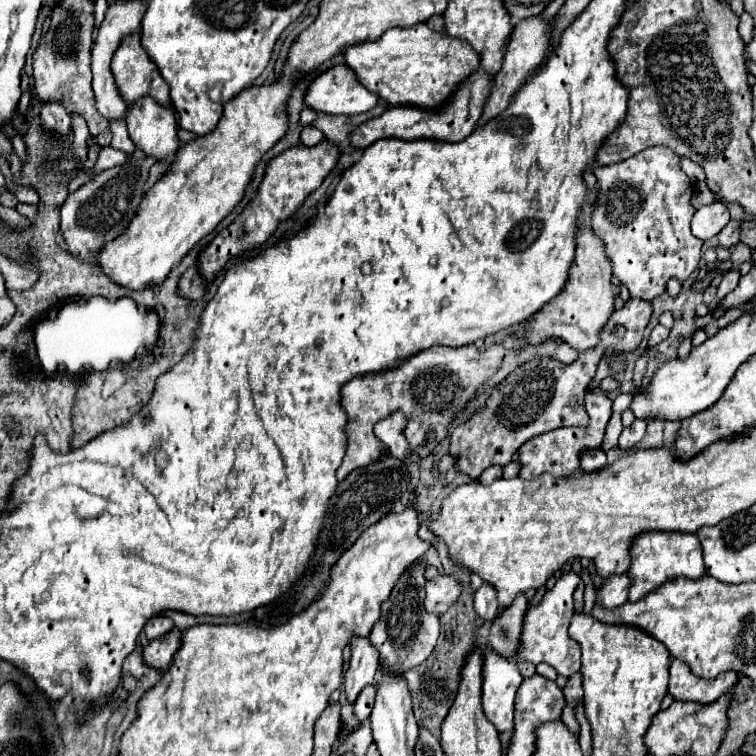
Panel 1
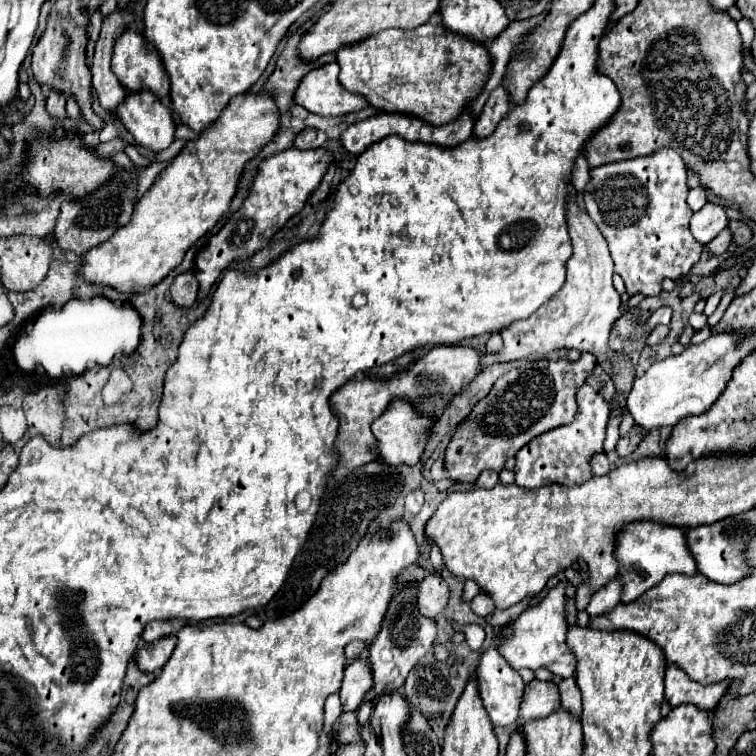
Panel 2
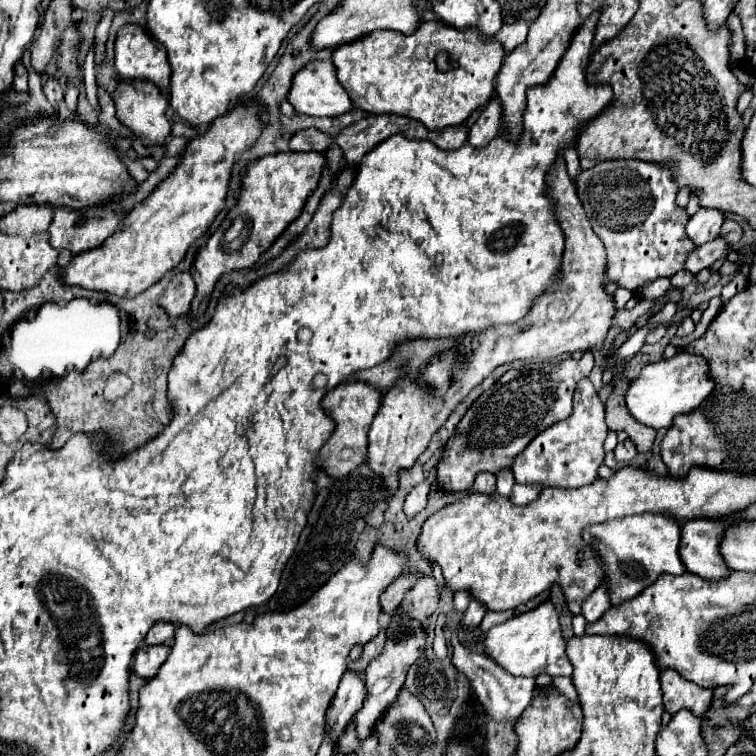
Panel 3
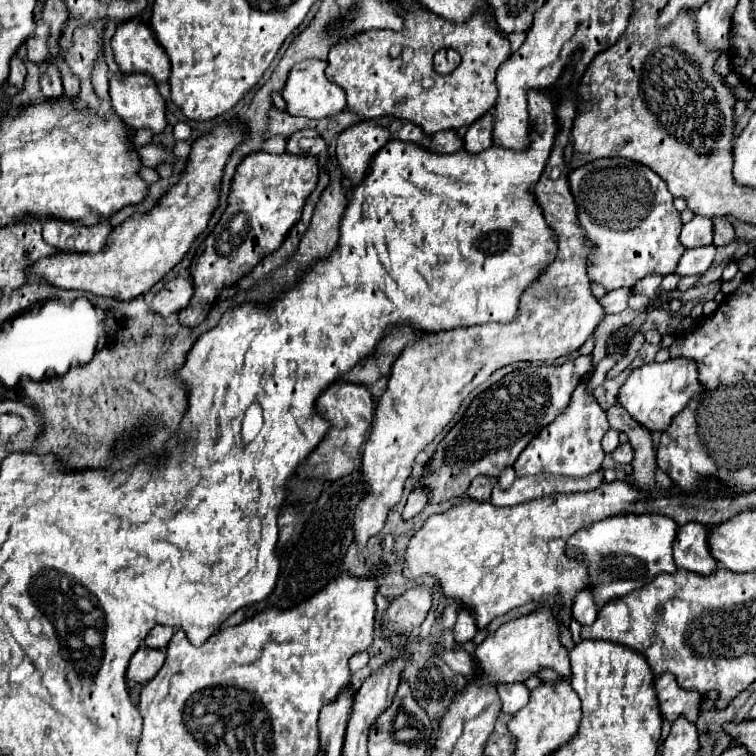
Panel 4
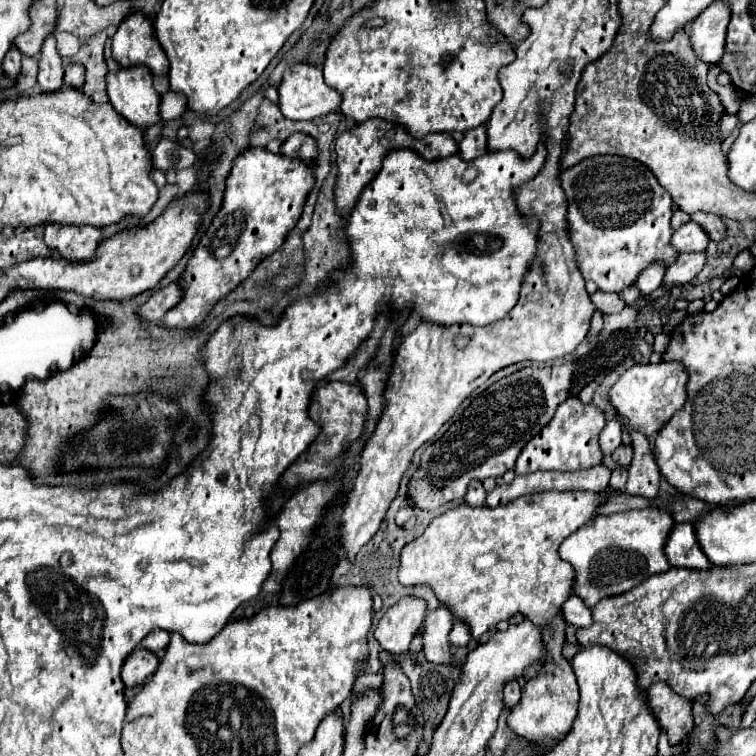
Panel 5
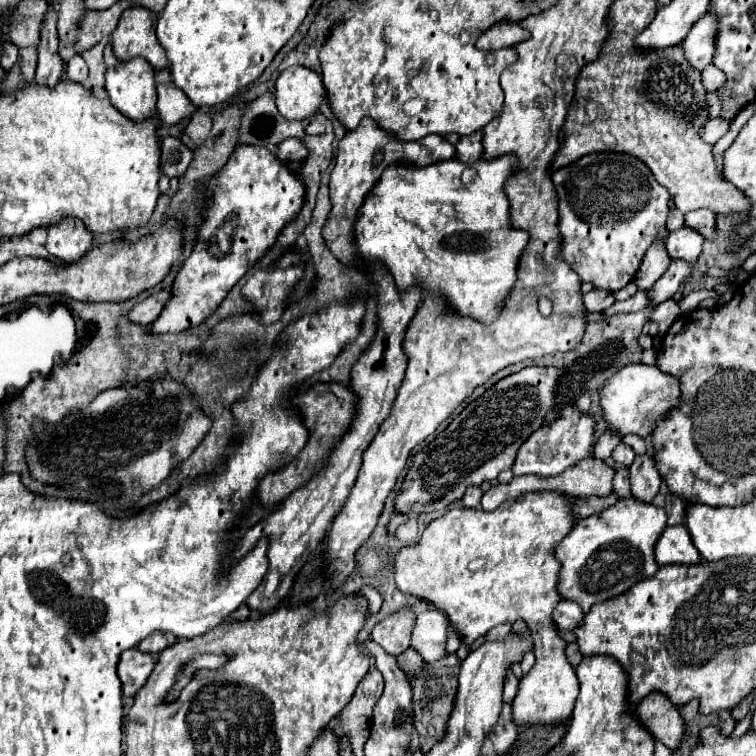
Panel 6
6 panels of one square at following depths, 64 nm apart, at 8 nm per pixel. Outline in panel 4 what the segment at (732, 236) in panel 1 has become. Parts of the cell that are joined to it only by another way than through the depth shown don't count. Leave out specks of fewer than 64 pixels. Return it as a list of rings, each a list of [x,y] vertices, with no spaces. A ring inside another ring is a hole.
[[[708,244],[708,246],[686,250],[684,256],[680,258],[680,264],[676,266],[676,272],[682,276],[704,274],[716,256],[716,248],[718,248],[716,244]]]

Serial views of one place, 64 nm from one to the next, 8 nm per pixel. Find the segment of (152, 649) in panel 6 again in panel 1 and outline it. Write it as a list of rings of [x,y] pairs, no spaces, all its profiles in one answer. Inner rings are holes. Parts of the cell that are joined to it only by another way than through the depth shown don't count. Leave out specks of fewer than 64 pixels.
[[[154,616],[152,620],[148,620],[148,624],[144,626],[144,634],[148,640],[154,640],[166,632],[170,632],[174,628],[174,622],[168,616]]]

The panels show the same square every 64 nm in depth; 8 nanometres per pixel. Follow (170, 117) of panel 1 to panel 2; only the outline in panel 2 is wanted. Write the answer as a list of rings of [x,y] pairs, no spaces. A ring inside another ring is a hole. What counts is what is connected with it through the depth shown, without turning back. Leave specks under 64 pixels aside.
[[[136,92],[126,96],[126,102],[116,114],[138,146],[152,152],[162,152],[176,140],[172,112],[156,96],[152,96],[152,92]]]

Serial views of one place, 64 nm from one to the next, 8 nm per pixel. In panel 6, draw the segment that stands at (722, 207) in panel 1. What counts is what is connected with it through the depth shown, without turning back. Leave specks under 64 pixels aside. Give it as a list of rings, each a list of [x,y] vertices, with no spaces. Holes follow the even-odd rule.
[[[680,228],[668,234],[666,240],[666,250],[670,254],[670,258],[684,258],[684,260],[696,260],[702,252],[702,244],[704,238],[700,236],[700,232],[696,232],[694,228]]]

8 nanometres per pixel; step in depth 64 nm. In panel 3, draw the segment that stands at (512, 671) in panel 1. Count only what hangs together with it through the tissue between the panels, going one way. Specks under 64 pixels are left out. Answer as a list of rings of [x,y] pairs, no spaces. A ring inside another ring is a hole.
[[[454,650],[454,664],[456,664],[456,668],[460,668],[460,672],[464,672],[472,680],[474,694],[478,696],[480,704],[488,712],[488,718],[494,722],[516,720],[516,716],[520,716],[528,708],[528,704],[534,696],[536,678],[512,676],[500,664],[496,664],[494,658],[490,658],[484,652],[478,654],[478,652],[470,652],[470,650]]]

